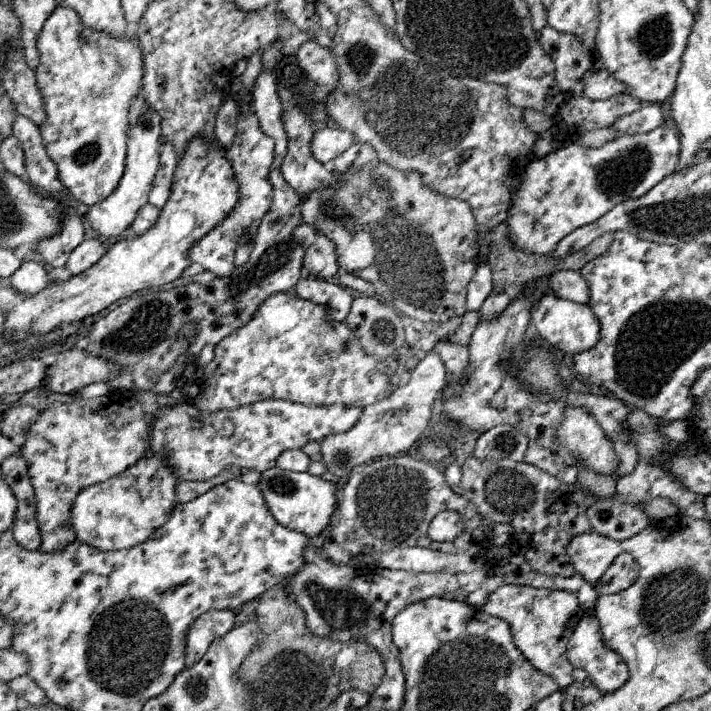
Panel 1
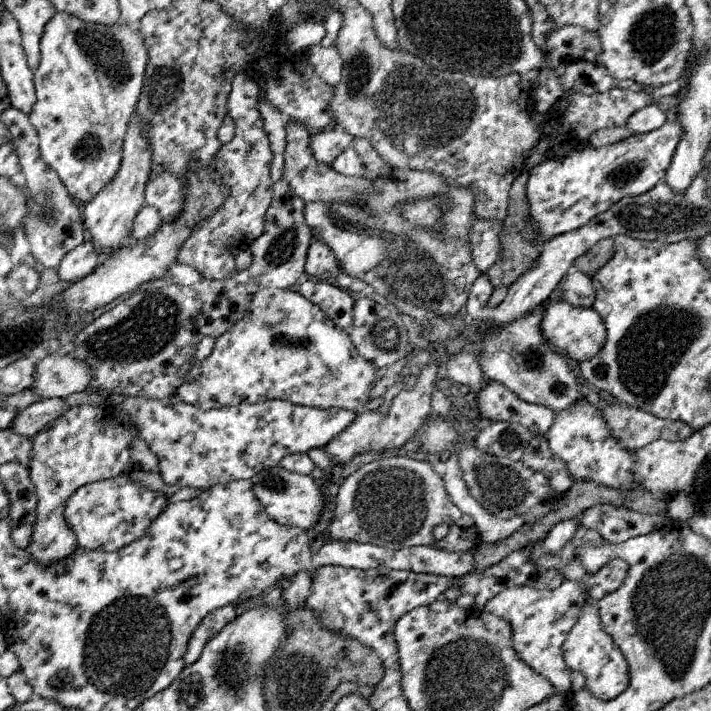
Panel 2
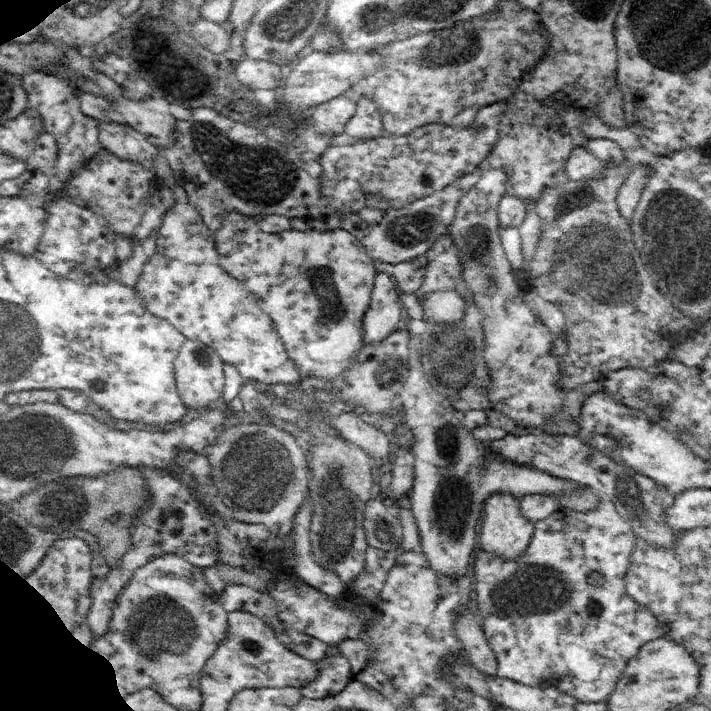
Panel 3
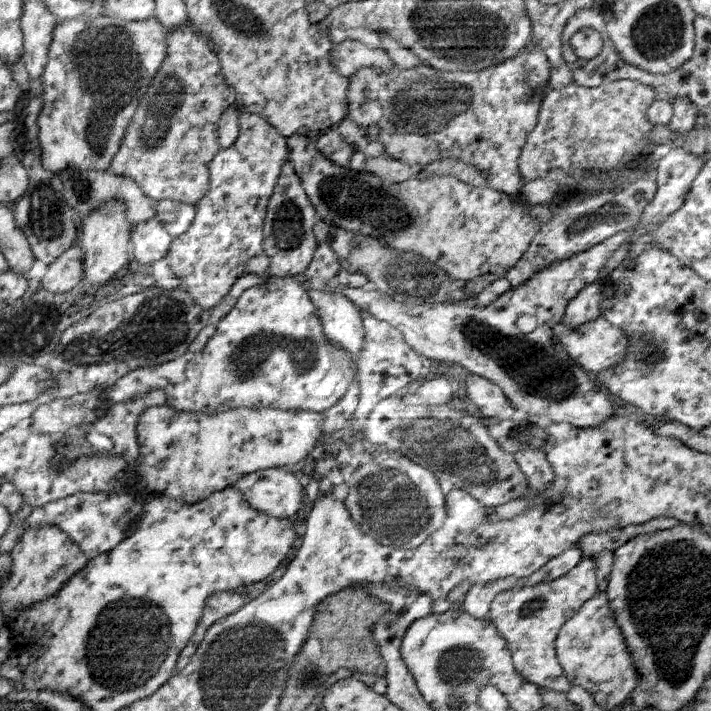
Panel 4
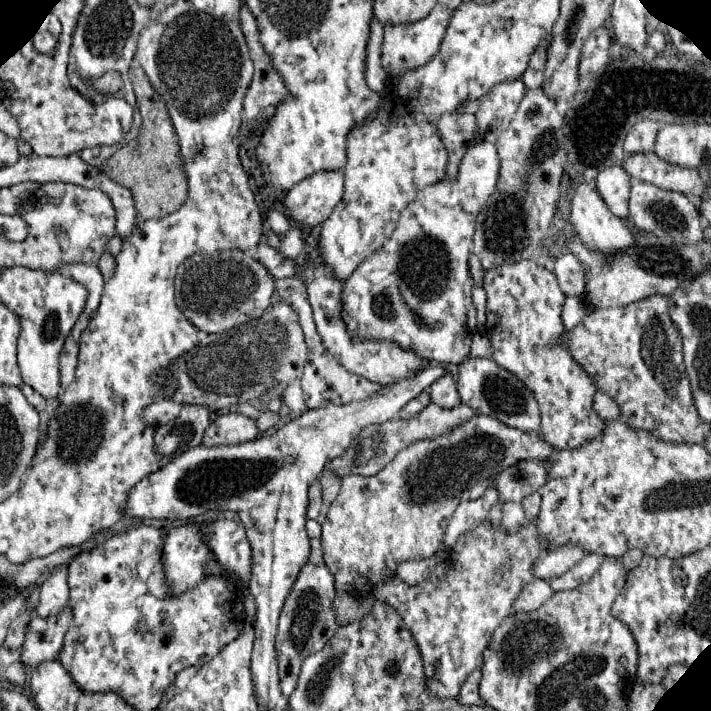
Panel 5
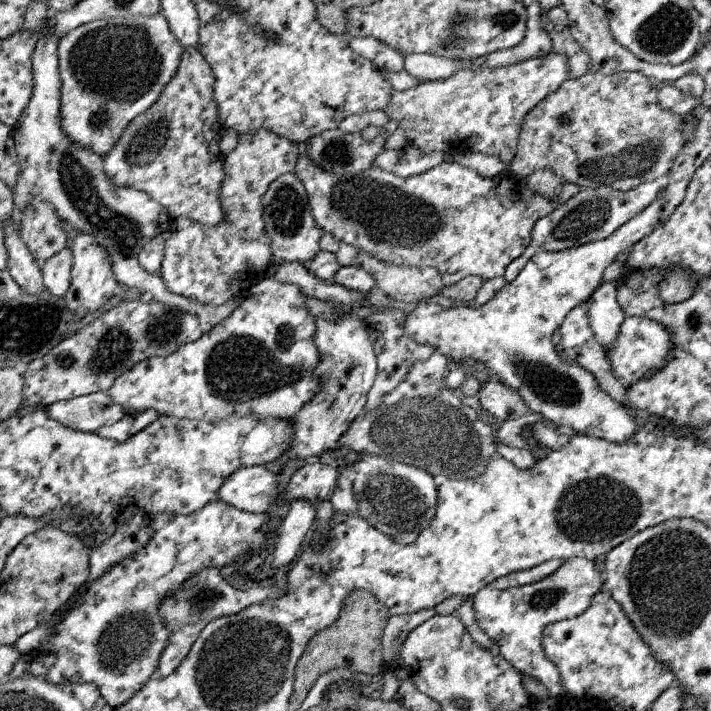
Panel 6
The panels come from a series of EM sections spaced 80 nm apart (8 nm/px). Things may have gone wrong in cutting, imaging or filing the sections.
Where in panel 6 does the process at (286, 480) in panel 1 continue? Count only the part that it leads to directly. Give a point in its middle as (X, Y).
(251, 489)

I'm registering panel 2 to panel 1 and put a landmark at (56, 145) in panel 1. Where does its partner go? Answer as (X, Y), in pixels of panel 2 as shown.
(56, 145)

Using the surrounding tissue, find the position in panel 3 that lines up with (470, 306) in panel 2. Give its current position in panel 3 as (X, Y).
(463, 419)

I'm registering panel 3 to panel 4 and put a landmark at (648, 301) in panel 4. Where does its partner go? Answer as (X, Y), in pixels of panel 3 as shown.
(572, 559)

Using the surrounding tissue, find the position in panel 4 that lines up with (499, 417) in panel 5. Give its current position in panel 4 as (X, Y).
(306, 207)

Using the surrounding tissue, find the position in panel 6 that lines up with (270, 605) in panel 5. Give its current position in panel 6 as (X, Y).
(599, 254)

